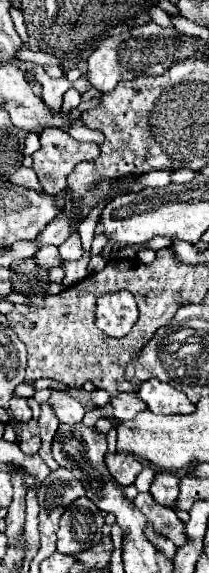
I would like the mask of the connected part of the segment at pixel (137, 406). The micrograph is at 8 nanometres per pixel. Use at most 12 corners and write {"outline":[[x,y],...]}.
{"outline":[[121,393],[111,399],[119,421],[133,419],[147,405],[139,395]]}

